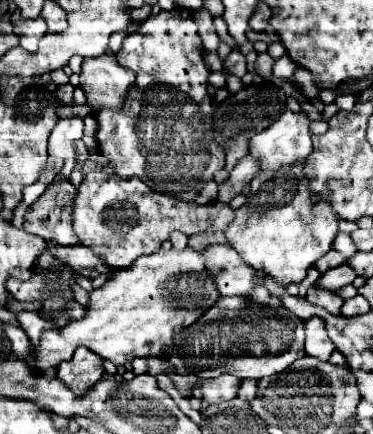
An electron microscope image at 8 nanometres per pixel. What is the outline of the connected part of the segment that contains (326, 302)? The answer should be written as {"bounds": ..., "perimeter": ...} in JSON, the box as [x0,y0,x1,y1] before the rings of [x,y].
{"bounds":[305,287,343,315],"perimeter":[[[309,287],[307,289],[307,297],[305,297],[309,303],[313,303],[313,305],[319,305],[319,307],[323,307],[323,309],[327,309],[329,313],[333,313],[333,315],[339,315],[339,307],[343,305],[343,299],[341,297],[337,297],[335,293],[331,293],[331,291],[325,291],[325,289],[319,289],[319,287]]]}

